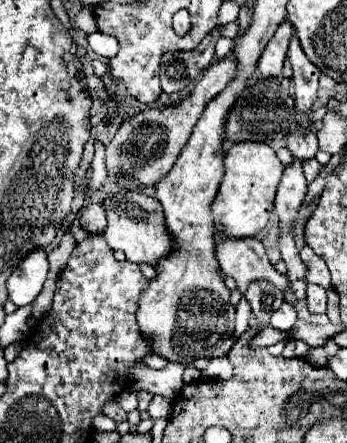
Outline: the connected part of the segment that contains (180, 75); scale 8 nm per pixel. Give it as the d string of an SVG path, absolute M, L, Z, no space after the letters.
M210 31L192 51L168 51L162 57L162 91L170 95L190 85L212 63L216 39L218 31Z

